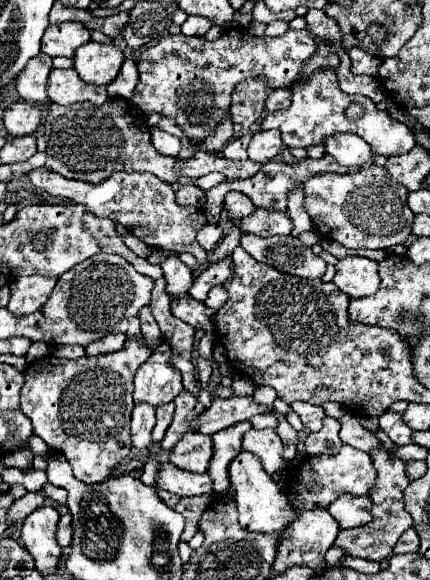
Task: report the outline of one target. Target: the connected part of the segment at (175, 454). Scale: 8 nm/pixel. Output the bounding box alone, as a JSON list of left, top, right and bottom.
[170,432,214,472]

